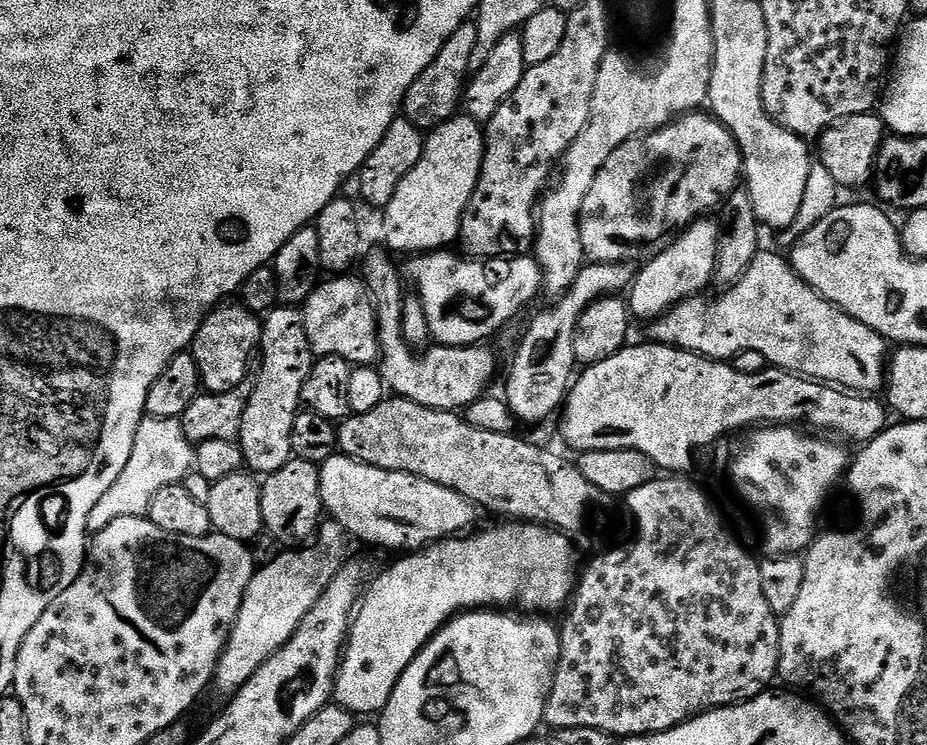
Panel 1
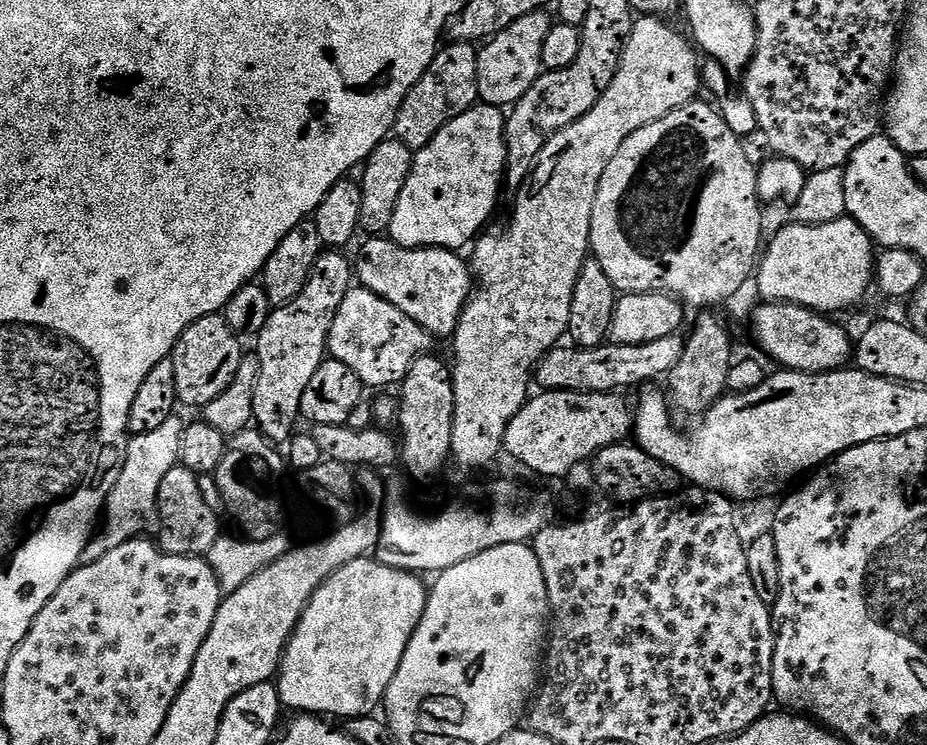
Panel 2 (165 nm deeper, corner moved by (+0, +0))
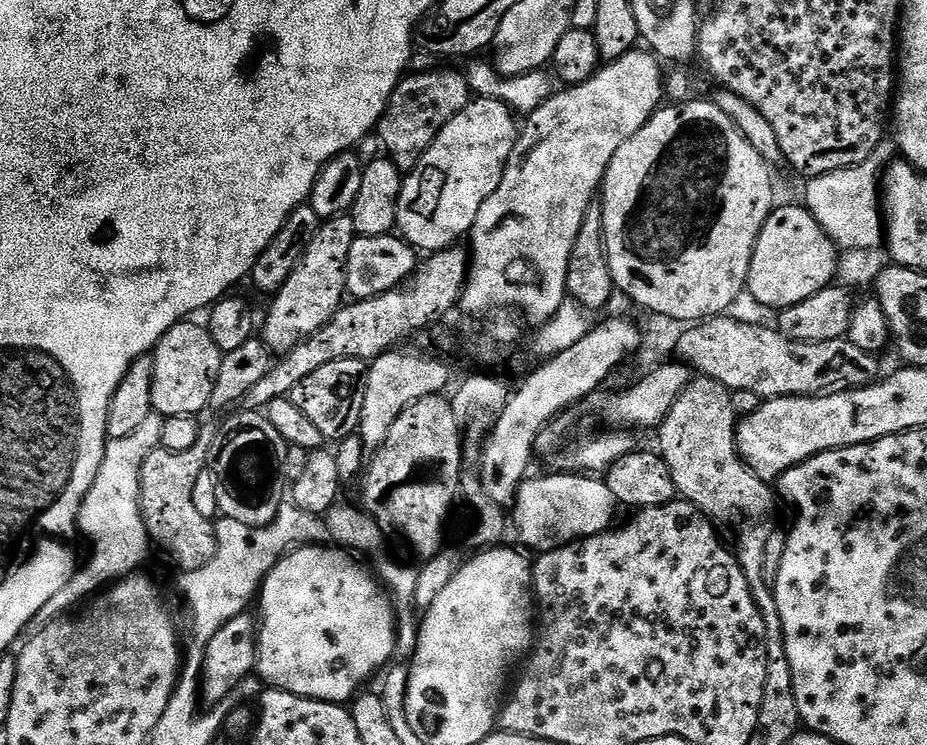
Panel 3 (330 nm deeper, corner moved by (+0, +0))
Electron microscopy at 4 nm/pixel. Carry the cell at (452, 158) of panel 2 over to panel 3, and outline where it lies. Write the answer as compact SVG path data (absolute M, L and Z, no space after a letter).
M473 99L434 140L416 167L403 177L396 228L424 254L453 247L469 235L476 212L498 190L506 162L516 145L518 120L500 100Z

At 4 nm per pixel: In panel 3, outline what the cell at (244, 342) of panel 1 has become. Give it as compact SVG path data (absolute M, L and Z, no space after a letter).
M192 322L174 325L156 343L152 356L154 362L152 407L165 418L178 414L199 417L200 411L211 405L214 382L222 366L222 354L218 346L214 346L214 338L210 338L207 327L203 323L188 323Z

